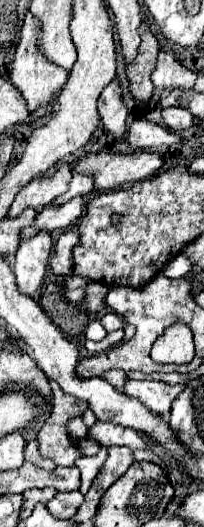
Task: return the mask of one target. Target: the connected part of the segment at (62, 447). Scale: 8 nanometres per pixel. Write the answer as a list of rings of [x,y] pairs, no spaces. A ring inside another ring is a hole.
[[[49,379],[49,385],[53,389],[53,411],[41,427],[41,431],[37,433],[39,449],[41,449],[41,455],[51,459],[55,465],[69,467],[75,463],[77,457],[81,457],[81,453],[77,451],[77,445],[69,439],[65,421],[71,419],[73,413],[81,415],[83,407],[81,407],[81,403],[79,403],[79,407],[65,407],[65,393],[61,393],[61,389],[57,387],[57,383],[53,383],[53,379]]]

